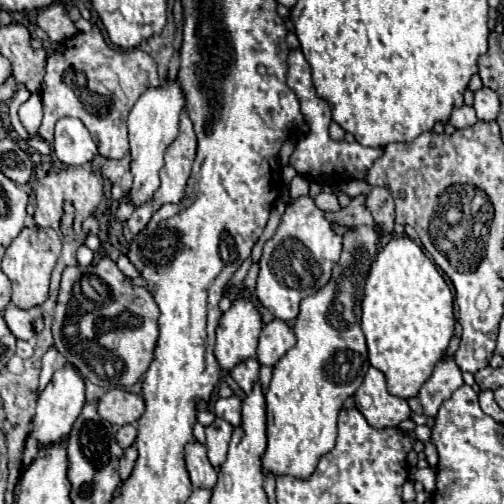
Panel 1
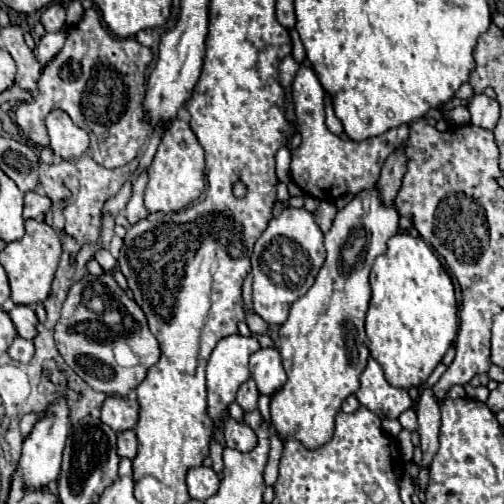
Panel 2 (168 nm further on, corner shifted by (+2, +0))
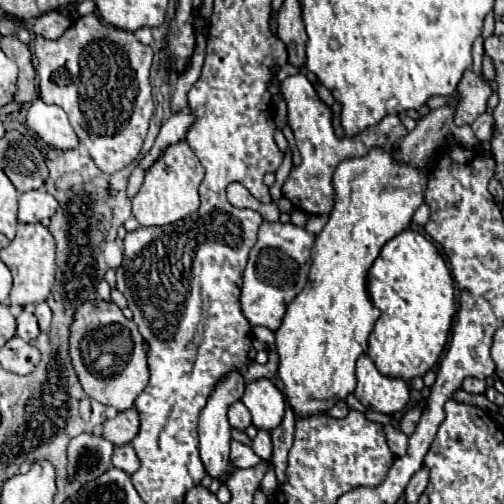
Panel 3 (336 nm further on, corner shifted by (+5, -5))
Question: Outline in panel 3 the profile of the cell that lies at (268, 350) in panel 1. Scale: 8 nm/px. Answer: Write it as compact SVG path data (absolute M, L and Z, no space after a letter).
M259 379L247 385L241 401L251 411L253 425L257 429L273 431L275 427L281 425L285 399L283 393L271 383L271 379Z

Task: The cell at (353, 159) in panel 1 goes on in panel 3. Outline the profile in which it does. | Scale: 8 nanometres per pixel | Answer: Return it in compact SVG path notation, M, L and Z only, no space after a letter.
M303 73L287 77L281 83L281 93L283 93L283 99L289 107L287 119L293 129L297 149L301 153L301 165L291 169L289 179L283 185L283 197L289 199L295 209L305 211L307 215L329 215L331 213L333 201L335 201L331 179L333 179L333 173L341 161L351 159L351 157L363 157L373 145L391 147L407 135L407 129L403 127L399 117L387 115L387 117L383 117L383 121L379 121L379 125L367 127L353 137L339 139L333 129L331 107L319 99L317 91L313 89L313 85L307 81L307 77Z

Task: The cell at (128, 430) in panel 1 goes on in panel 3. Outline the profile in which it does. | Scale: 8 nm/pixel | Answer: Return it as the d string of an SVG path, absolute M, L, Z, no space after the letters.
M123 445L123 447L115 447L113 451L113 457L111 457L111 463L113 467L133 475L137 469L139 469L139 459L135 455L135 449L131 445Z

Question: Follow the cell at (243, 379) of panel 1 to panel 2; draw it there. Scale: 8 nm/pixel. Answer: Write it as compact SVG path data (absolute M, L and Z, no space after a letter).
M252 378L246 380L246 384L242 384L242 388L238 390L238 396L236 396L236 402L242 406L242 410L254 410L256 408L256 402L258 402L258 388L254 384Z

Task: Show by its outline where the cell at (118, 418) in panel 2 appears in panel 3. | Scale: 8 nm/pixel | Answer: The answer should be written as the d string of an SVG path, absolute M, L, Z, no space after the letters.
M137 409L121 411L115 419L107 419L103 423L103 437L111 441L115 447L127 445L139 433L139 413Z

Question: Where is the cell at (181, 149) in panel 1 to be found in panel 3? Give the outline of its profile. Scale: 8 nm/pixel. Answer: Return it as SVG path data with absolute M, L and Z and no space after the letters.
M179 141L177 145L169 147L167 153L147 171L139 193L133 197L133 217L141 223L141 227L161 227L185 219L199 209L197 189L203 177L205 169L201 161L195 157L193 149L185 141Z

